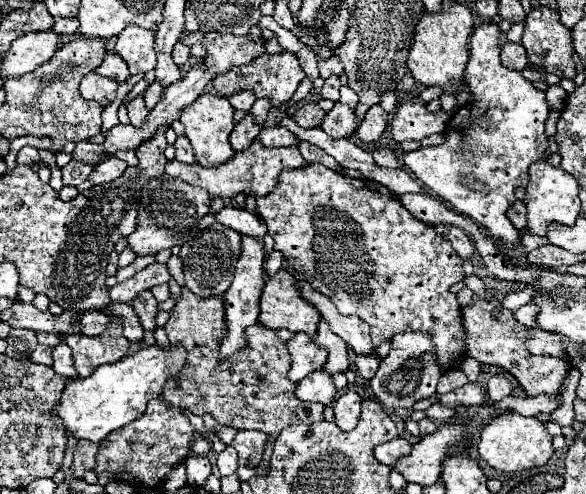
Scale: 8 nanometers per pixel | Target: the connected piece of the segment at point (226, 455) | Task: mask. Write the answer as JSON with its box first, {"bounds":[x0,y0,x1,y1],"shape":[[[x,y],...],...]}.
{"bounds":[218,446,238,476],"shape":[[[226,446],[218,454],[218,470],[220,470],[220,476],[234,474],[236,472],[236,460],[238,460],[238,452],[232,446]]]}

